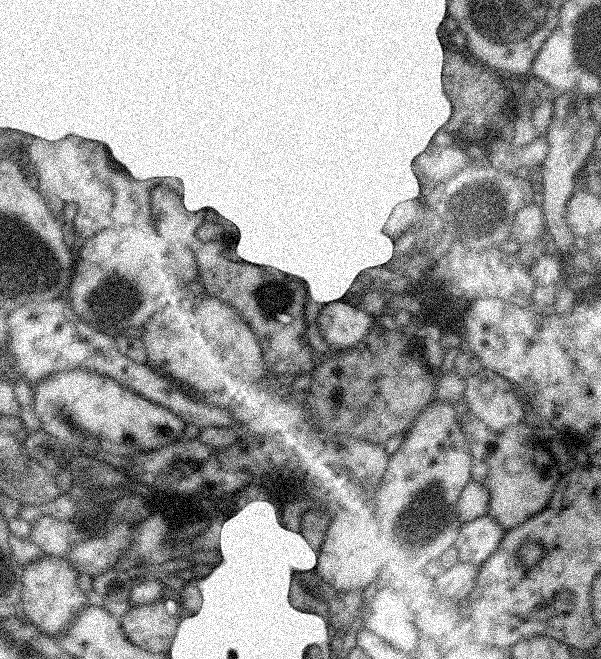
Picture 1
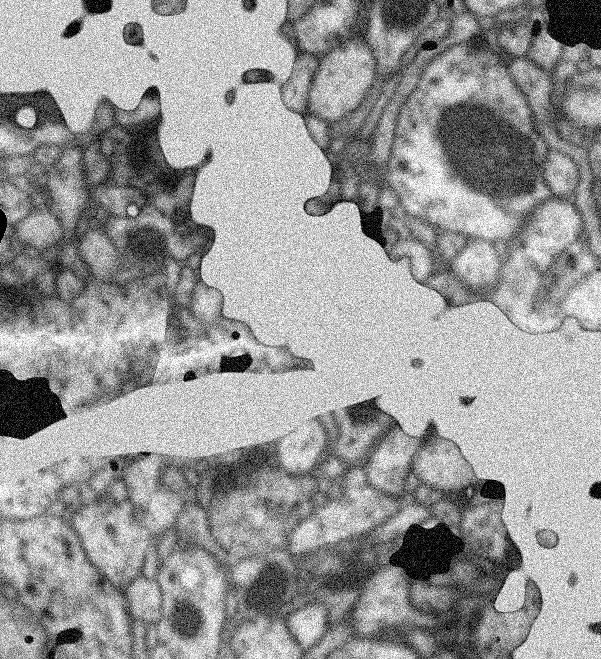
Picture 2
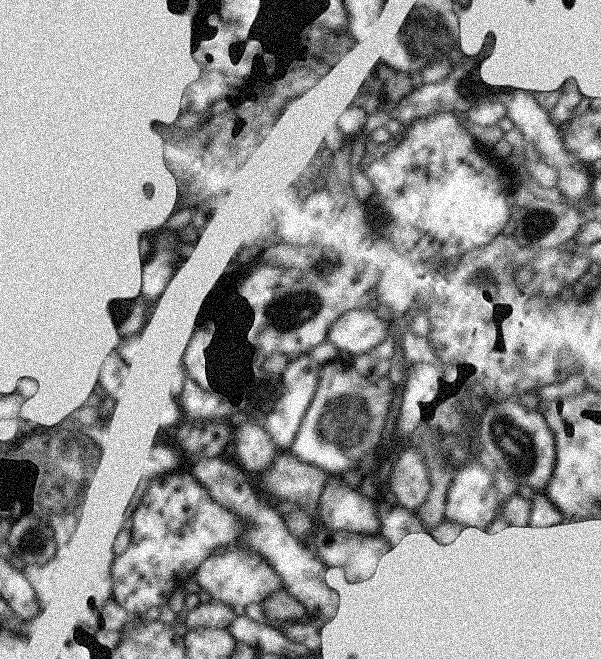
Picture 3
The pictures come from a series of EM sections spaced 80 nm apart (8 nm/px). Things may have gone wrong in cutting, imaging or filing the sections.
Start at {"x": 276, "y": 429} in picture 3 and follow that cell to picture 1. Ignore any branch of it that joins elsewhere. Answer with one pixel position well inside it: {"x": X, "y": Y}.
{"x": 243, "y": 359}

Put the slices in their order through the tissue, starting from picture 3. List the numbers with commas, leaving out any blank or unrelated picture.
3, 2, 1

